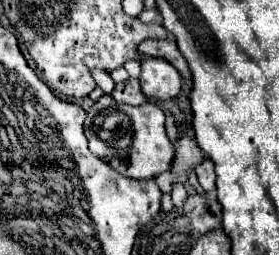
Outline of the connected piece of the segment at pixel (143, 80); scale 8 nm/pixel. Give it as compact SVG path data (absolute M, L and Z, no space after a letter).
M145 58L141 62L139 84L143 94L151 100L169 100L181 92L179 72L159 58Z

